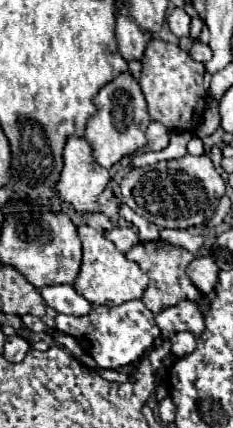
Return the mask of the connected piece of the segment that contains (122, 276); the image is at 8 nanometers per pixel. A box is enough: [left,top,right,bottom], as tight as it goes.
[74,225,148,305]

